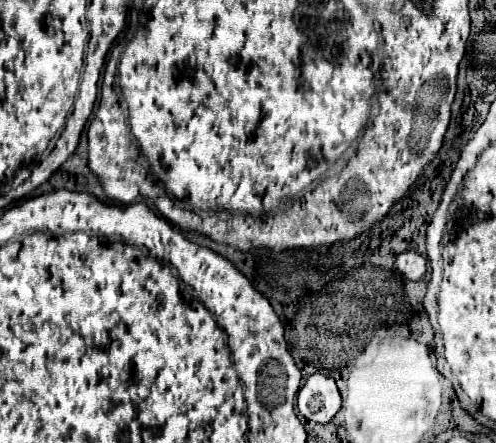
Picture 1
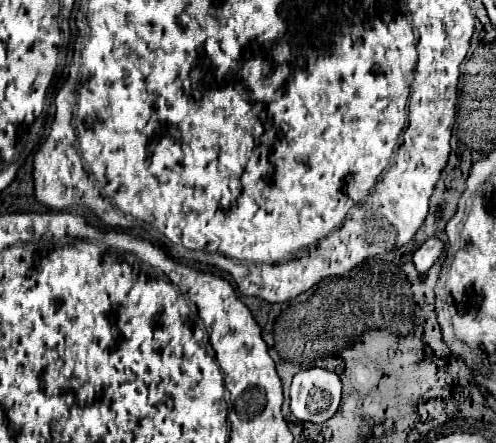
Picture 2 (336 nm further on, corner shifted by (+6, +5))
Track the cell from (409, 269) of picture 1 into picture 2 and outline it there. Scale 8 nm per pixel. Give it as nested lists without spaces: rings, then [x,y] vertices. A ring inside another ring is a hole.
[[[429,238],[429,240],[425,240],[425,242],[417,248],[417,252],[413,254],[413,262],[415,262],[417,270],[419,270],[419,272],[427,272],[427,270],[441,258],[443,250],[445,250],[445,244],[443,244],[439,238]]]

